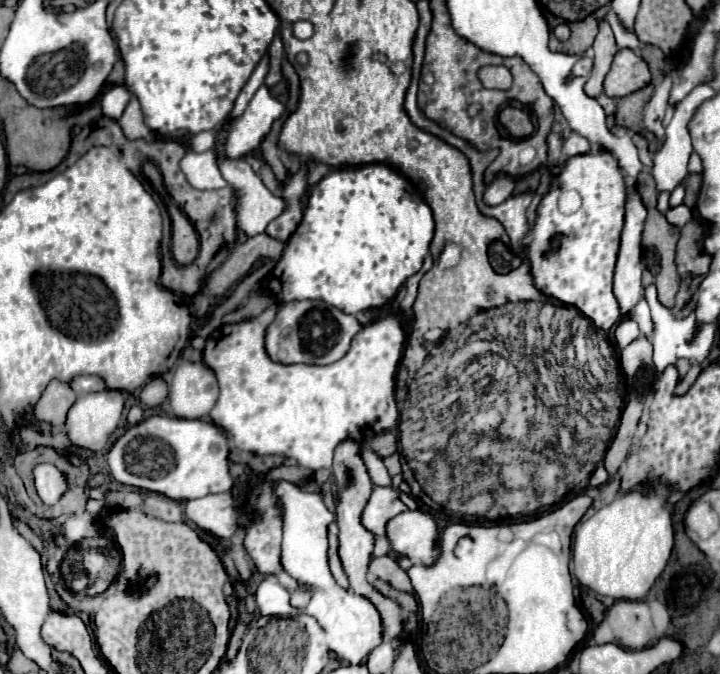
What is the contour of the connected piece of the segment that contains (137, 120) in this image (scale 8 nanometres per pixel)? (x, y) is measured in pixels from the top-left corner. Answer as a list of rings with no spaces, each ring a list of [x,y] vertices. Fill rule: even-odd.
[[[130,98],[122,118],[118,120],[118,124],[122,126],[124,130],[124,136],[128,140],[136,140],[136,138],[146,138],[148,134],[152,134],[152,130],[144,124],[144,118],[142,118],[142,112],[140,112],[140,106],[138,106],[138,98]]]

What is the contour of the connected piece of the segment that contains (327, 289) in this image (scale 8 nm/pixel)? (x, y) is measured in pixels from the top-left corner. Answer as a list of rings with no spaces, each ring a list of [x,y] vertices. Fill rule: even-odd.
[[[368,164],[362,168],[342,168],[324,176],[310,192],[308,208],[296,232],[286,242],[282,260],[266,282],[266,288],[278,302],[324,300],[346,314],[380,308],[396,296],[406,278],[420,270],[434,234],[432,210],[398,170],[388,164]]]

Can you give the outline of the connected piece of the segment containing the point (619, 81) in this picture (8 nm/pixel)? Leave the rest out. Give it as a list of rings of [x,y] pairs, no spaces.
[[[622,48],[612,62],[612,68],[604,80],[604,92],[612,98],[628,96],[650,84],[648,64],[630,48]]]

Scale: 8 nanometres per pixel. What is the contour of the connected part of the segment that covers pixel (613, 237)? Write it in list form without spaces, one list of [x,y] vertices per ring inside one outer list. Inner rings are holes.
[[[598,148],[596,152],[570,156],[564,164],[546,166],[546,172],[552,178],[552,184],[540,200],[536,222],[532,226],[532,240],[524,250],[534,286],[544,296],[578,308],[596,324],[596,328],[610,330],[620,318],[620,304],[612,292],[612,276],[624,226],[626,201],[626,186],[618,160],[610,150]],[[570,190],[580,194],[582,204],[576,212],[562,214],[560,196]],[[554,234],[562,236],[562,246],[558,252],[546,256],[548,242]]]

